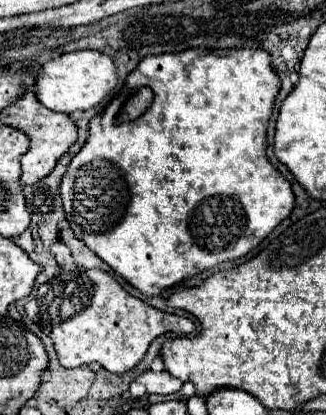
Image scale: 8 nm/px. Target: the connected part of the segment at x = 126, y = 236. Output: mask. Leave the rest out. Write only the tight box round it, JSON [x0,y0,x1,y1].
[60,48,294,295]

